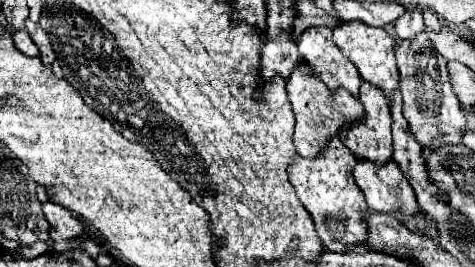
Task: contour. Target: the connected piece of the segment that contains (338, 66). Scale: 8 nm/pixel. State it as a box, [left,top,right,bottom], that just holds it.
[298,27,362,99]

